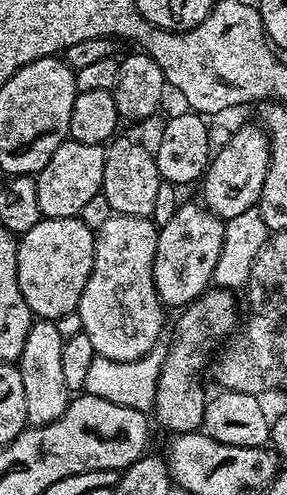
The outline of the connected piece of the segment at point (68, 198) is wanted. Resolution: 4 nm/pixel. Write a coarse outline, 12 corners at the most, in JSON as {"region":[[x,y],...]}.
{"region":[[67,140],[35,175],[45,218],[102,193],[104,146]]}

